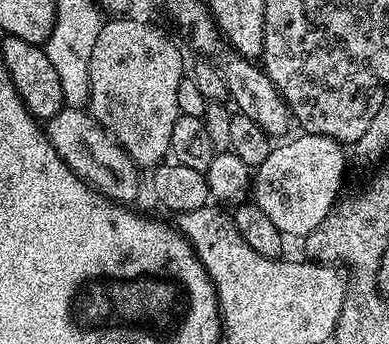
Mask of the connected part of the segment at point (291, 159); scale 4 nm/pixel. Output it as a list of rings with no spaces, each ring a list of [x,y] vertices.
[[[299,134],[295,140],[284,141],[283,145],[274,145],[263,164],[254,169],[252,177],[251,196],[253,202],[264,211],[284,236],[299,236],[305,238],[317,228],[331,212],[332,206],[338,200],[345,172],[344,147],[325,135]]]

